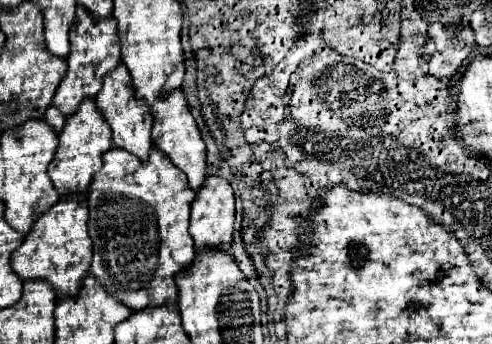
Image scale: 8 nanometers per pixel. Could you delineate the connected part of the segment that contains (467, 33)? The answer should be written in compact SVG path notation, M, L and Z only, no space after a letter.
M436 22L436 24L430 24L428 36L436 44L436 52L428 60L430 74L436 78L452 76L476 46L472 28L448 30L448 26Z

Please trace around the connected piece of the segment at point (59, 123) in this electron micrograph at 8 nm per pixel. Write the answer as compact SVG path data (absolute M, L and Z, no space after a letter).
M54 106L46 112L44 120L46 120L46 124L50 124L56 132L60 132L60 130L64 128L64 122L66 122L66 118L62 118L62 116L60 116L60 112L58 112Z

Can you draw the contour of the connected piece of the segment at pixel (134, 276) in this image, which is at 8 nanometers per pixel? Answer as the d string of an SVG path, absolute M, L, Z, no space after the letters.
M110 148L102 160L104 166L94 176L88 192L88 234L94 242L90 272L110 296L120 300L132 312L172 306L178 300L174 278L178 272L190 268L196 256L194 240L188 232L190 204L196 192L188 188L186 176L182 176L182 172L178 172L178 168L174 168L174 164L170 164L170 160L166 160L166 156L156 148L152 148L148 162L140 162L134 154L120 148Z

